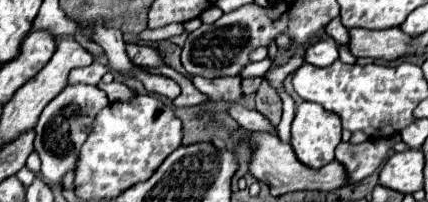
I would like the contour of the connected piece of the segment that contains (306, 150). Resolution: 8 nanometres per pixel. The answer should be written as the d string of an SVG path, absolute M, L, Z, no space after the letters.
M303 101L295 109L291 123L291 147L295 157L311 169L333 161L335 147L341 141L341 119L327 113L321 105Z

